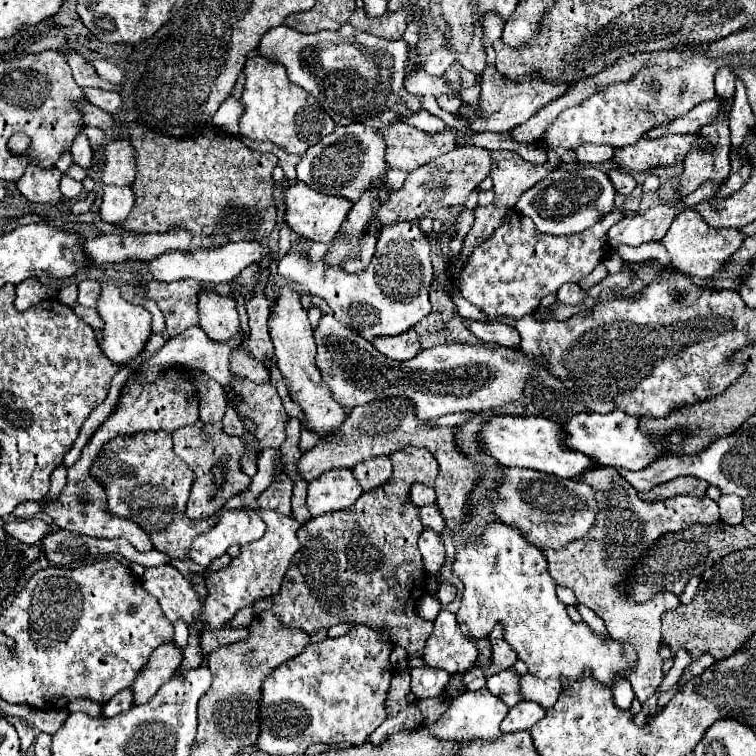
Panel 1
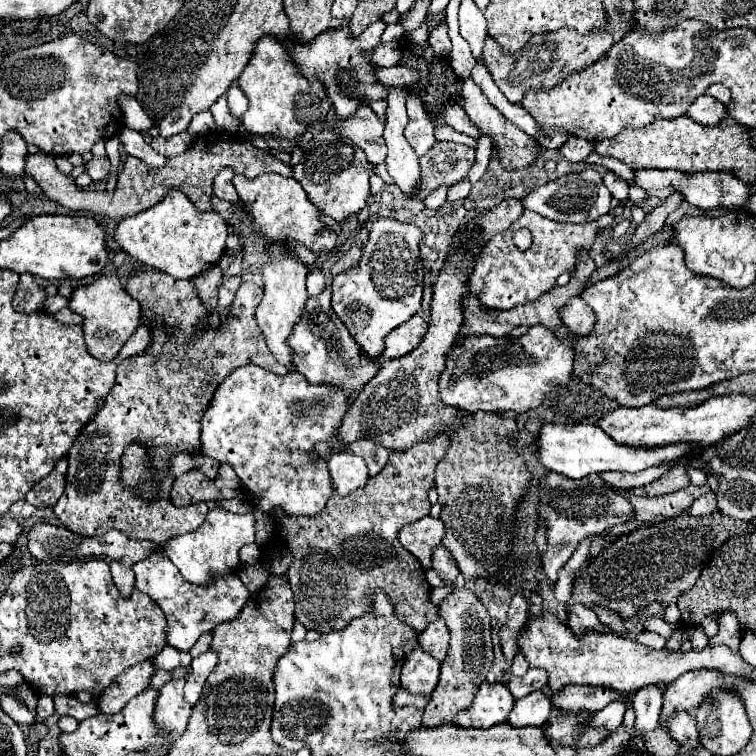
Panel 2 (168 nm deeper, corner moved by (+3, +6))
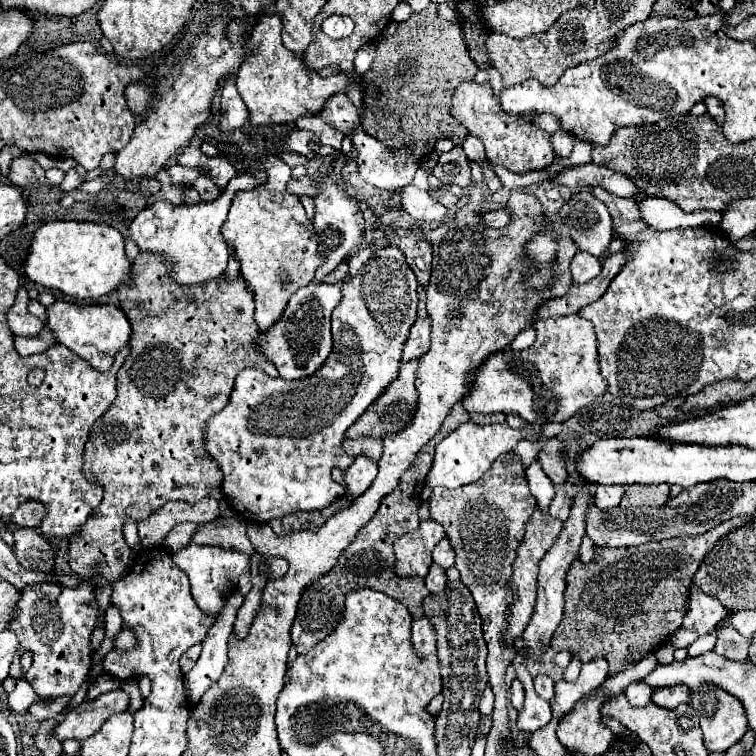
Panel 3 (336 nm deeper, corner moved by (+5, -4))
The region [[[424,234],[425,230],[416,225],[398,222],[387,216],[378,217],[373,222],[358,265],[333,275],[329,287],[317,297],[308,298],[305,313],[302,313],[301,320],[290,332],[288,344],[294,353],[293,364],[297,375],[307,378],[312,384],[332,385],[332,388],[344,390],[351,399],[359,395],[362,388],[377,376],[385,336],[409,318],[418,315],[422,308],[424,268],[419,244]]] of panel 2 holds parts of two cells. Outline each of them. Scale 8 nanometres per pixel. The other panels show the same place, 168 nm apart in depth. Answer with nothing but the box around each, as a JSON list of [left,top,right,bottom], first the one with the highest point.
[[331,216,425,359],[288,287,381,399]]

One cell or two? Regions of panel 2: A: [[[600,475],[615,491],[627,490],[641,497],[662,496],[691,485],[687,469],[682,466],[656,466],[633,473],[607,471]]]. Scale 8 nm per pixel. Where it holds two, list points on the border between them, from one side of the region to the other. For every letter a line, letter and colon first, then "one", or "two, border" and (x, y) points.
A: two, border (672, 466), (656, 479), (637, 486), (630, 491)

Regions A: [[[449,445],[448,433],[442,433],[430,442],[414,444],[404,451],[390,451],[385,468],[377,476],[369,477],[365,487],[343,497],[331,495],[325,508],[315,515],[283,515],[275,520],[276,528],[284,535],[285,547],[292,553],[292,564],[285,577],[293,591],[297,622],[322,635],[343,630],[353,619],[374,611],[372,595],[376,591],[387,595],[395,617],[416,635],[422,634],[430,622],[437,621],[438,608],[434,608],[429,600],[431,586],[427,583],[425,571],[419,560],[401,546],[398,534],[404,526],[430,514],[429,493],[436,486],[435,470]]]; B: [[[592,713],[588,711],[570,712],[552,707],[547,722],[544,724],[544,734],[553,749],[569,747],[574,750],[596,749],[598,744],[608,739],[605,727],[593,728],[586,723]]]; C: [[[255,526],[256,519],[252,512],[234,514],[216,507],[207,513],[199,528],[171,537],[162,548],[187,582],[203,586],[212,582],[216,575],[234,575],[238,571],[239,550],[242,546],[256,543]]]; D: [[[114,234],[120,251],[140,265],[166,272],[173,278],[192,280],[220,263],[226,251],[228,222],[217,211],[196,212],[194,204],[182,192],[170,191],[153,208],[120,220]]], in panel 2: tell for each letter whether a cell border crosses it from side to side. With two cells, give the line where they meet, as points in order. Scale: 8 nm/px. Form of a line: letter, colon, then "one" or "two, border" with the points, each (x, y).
A: one
B: one
C: one
D: one

